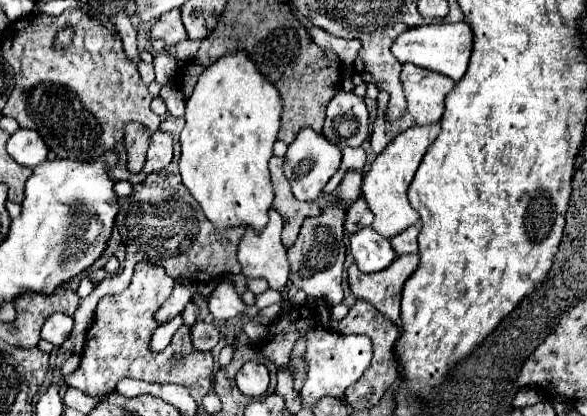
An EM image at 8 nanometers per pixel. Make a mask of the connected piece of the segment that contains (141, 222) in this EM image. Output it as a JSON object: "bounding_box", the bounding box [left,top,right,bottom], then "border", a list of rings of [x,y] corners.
{"bounding_box":[69,116,245,354],"border":[[[167,116],[161,122],[159,130],[173,134],[174,156],[171,164],[161,172],[149,174],[143,184],[133,186],[131,196],[119,198],[119,214],[117,214],[115,224],[119,228],[119,234],[121,234],[121,240],[123,240],[123,246],[127,252],[125,268],[121,268],[111,278],[105,278],[101,284],[95,286],[95,290],[85,300],[81,300],[79,310],[73,314],[75,326],[69,336],[73,340],[75,354],[81,354],[81,350],[83,350],[83,338],[87,334],[87,326],[91,326],[91,318],[93,318],[97,302],[107,294],[123,292],[131,282],[137,262],[159,264],[167,270],[167,274],[171,278],[175,278],[175,280],[193,278],[195,284],[211,282],[225,274],[235,276],[241,272],[241,266],[237,262],[237,244],[239,244],[241,236],[245,234],[245,228],[241,228],[241,226],[229,228],[223,232],[223,236],[219,236],[215,232],[215,226],[205,218],[201,206],[195,202],[195,198],[191,198],[189,190],[183,186],[179,172],[179,159],[181,154],[180,134],[184,126],[184,117]]]}

